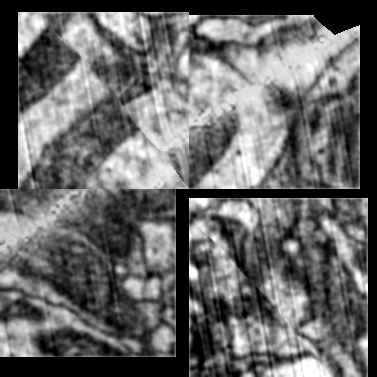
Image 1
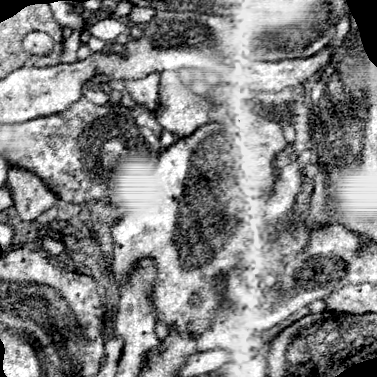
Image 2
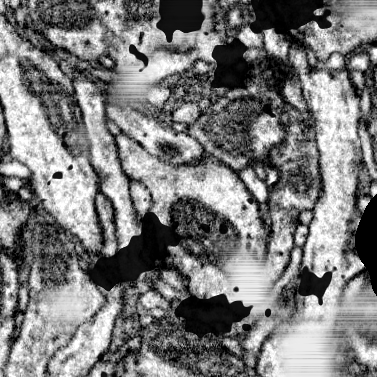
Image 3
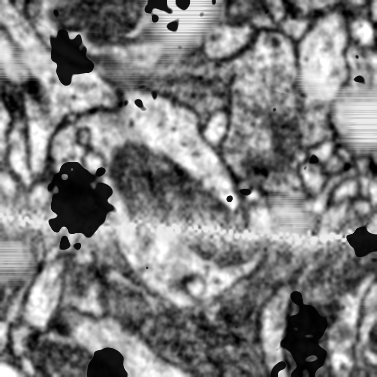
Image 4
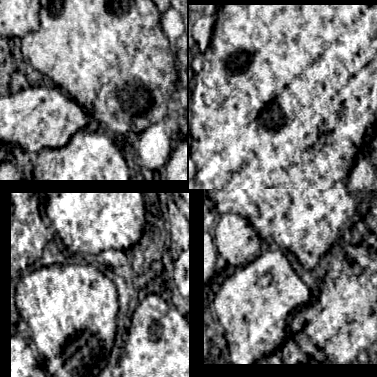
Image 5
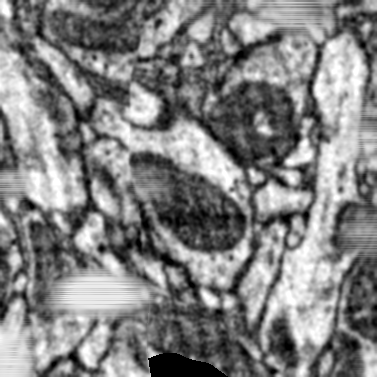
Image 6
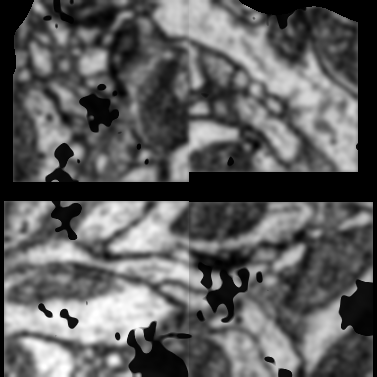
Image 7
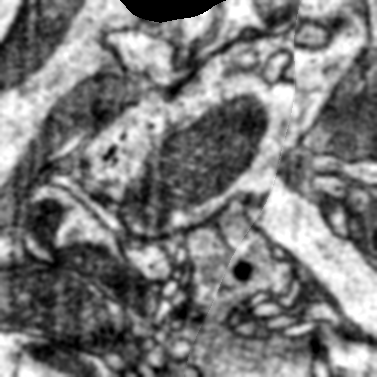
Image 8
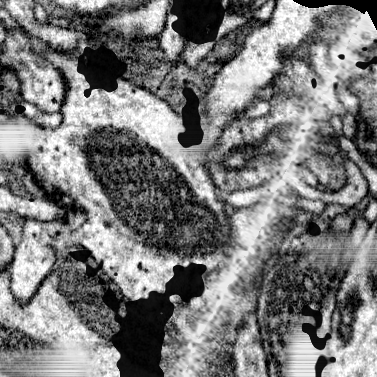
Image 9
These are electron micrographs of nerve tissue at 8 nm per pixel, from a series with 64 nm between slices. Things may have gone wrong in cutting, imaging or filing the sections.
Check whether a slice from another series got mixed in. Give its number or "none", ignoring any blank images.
5

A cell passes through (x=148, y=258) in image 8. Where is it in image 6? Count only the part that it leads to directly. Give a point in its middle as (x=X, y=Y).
(x=273, y=200)

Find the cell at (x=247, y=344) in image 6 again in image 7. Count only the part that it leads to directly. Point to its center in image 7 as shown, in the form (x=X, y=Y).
(x=362, y=218)

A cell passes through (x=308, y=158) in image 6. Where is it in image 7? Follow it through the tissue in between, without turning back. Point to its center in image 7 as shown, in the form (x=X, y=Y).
(x=192, y=55)

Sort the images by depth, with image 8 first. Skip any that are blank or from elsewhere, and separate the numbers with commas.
8, 9, 1, 4, 2, 6, 7, 3

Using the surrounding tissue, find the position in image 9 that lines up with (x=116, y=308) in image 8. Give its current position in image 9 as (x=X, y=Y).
(x=297, y=241)

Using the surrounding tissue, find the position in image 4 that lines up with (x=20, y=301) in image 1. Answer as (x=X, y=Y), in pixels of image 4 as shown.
(x=361, y=348)

